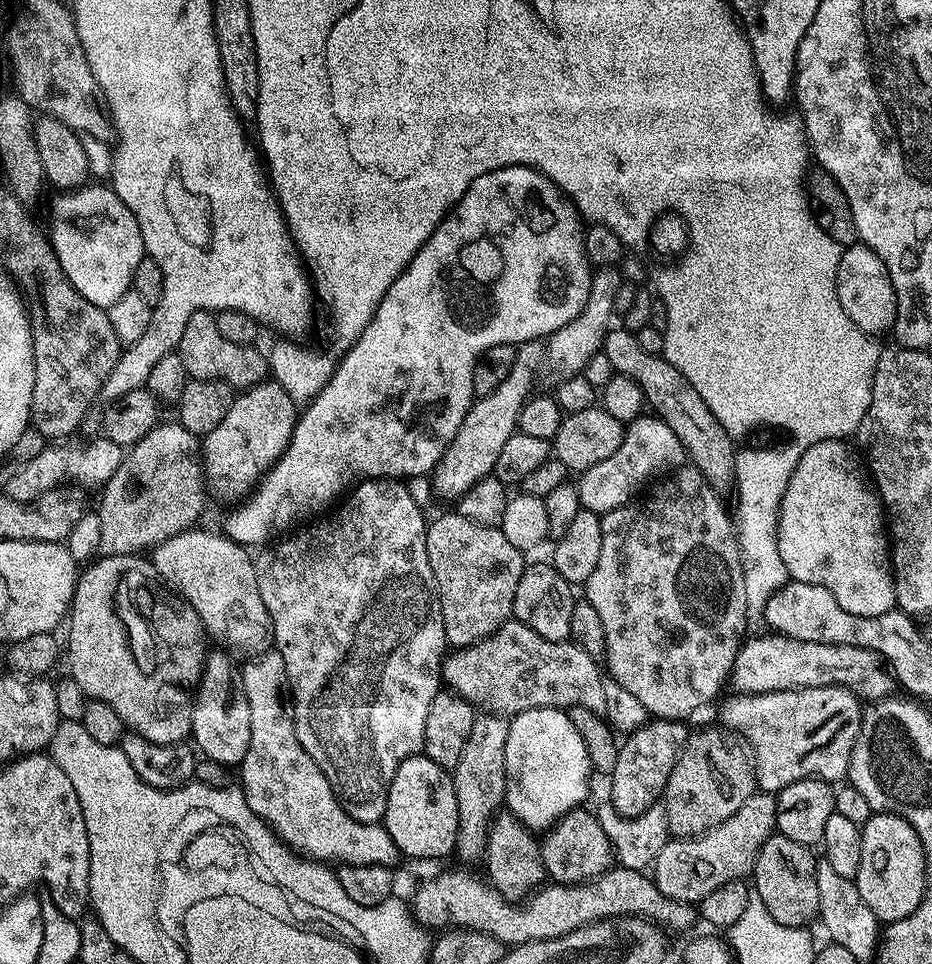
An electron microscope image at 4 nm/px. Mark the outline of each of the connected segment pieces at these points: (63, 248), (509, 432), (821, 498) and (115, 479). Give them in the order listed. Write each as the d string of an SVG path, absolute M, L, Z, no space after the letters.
M92 183L56 194L52 200L52 221L46 224L46 231L64 277L82 298L106 310L130 291L134 270L138 270L138 262L144 260L146 253L138 218L134 218L130 206L111 187Z
M543 339L527 340L517 347L514 370L510 370L509 376L504 379L502 386L498 386L498 390L494 390L494 394L481 396L473 403L466 418L462 418L458 434L454 434L450 446L436 465L434 492L437 497L458 498L466 490L470 490L474 482L493 475L498 453L506 446L507 440L518 431L518 414L522 414L522 406L528 401L528 397L533 395L532 379L536 376L536 368L549 363L549 360L550 353Z
M844 440L822 441L802 456L781 501L776 546L792 580L830 590L830 594L834 594L834 602L850 614L877 616L896 608L896 583L892 581L886 513L857 453L852 453L846 445Z
M161 422L137 444L127 449L126 459L117 472L103 485L98 515L102 522L100 552L105 556L130 556L151 550L164 540L187 532L204 512L208 488L204 485L206 467L202 455L201 437L195 436L178 422Z

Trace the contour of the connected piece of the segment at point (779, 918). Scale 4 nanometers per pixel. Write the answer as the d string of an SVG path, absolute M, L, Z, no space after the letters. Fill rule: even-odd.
M774 834L760 847L760 853L750 877L751 883L754 885L754 895L762 898L762 903L766 905L766 910L770 910L774 922L778 922L782 926L802 928L811 925L811 920L817 919L820 911L818 906L818 878L816 877L817 857L812 856L812 852L813 849L809 845L790 842L790 838L779 834Z

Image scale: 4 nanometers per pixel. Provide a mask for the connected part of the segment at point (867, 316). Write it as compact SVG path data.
M854 242L841 251L838 274L835 275L835 292L850 320L864 333L873 338L888 334L897 320L897 296L889 271L878 254L865 244Z

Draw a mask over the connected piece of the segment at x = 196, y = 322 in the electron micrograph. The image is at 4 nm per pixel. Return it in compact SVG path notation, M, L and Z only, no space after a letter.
M201 310L190 314L186 330L182 330L178 351L191 379L221 380L234 390L247 390L261 383L270 372L265 353L260 353L258 349L256 346L238 346L238 342L222 338L215 315Z

